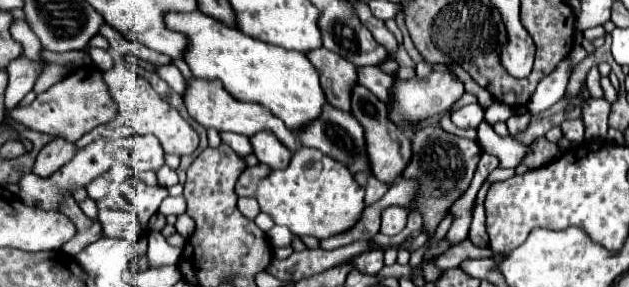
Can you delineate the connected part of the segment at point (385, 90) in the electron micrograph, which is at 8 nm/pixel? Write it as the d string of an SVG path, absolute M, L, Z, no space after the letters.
M357 68L359 72L359 84L369 88L379 100L385 104L391 102L391 90L393 90L393 78L387 76L381 68Z

